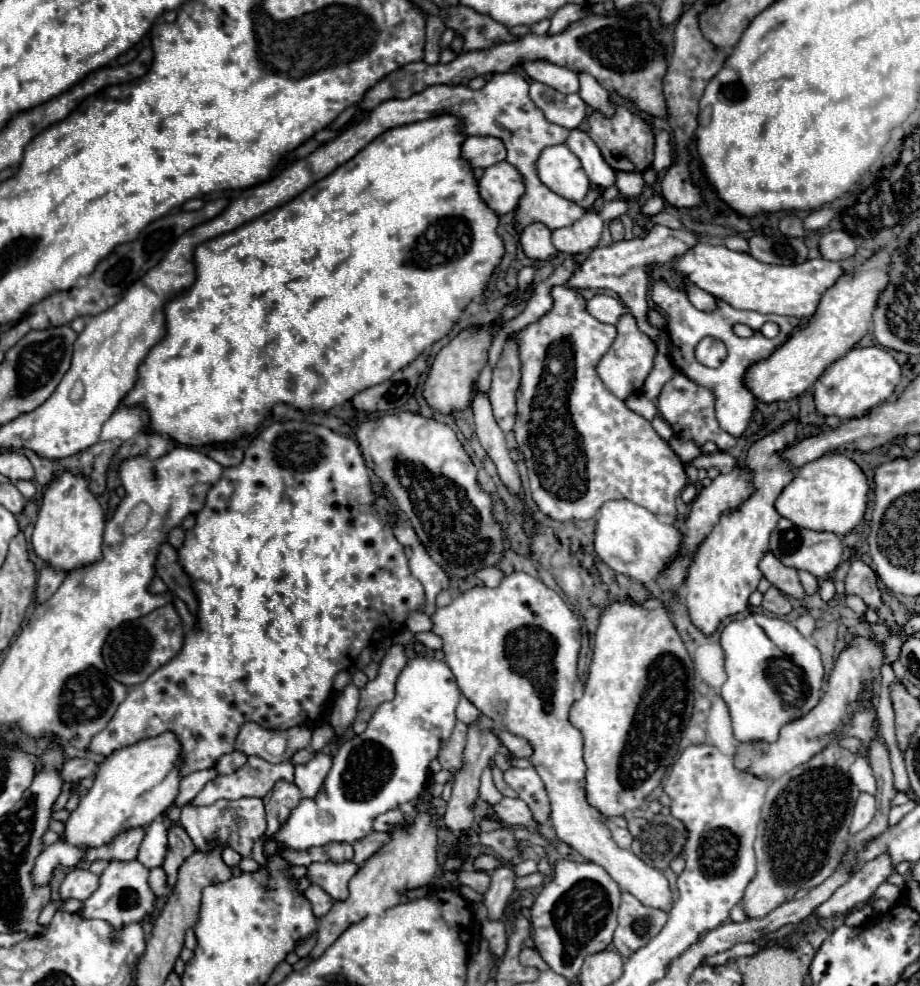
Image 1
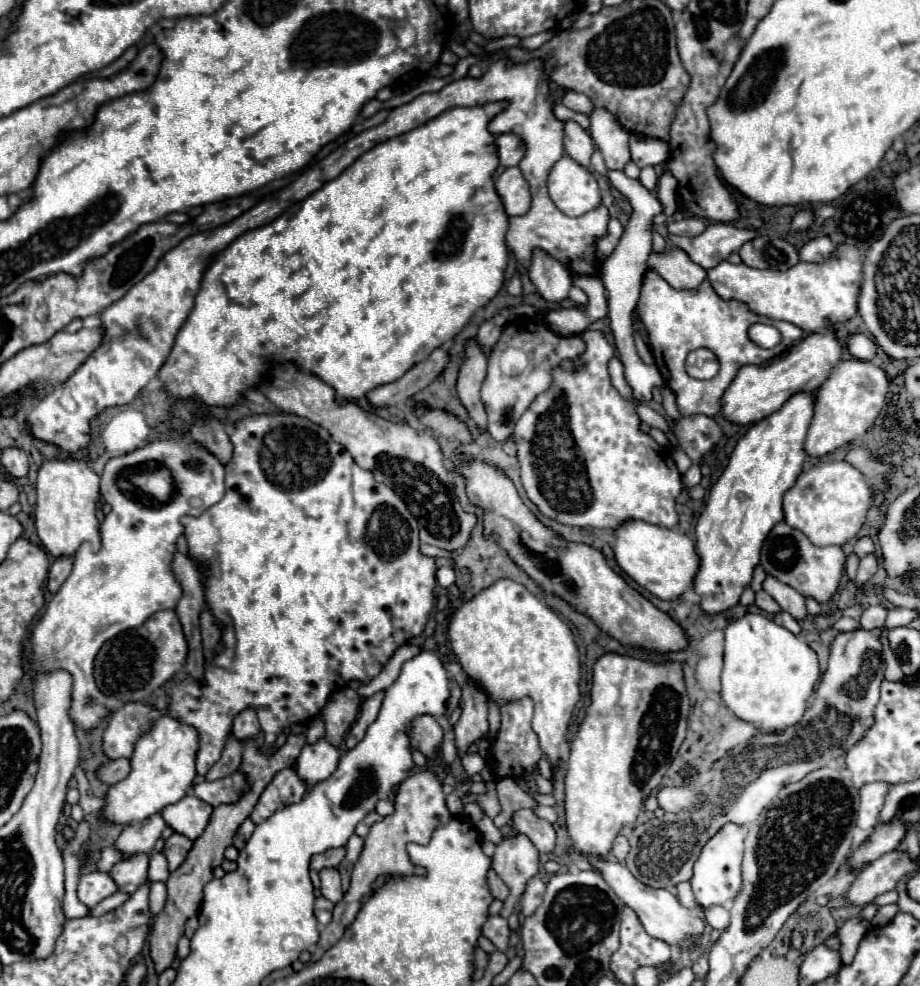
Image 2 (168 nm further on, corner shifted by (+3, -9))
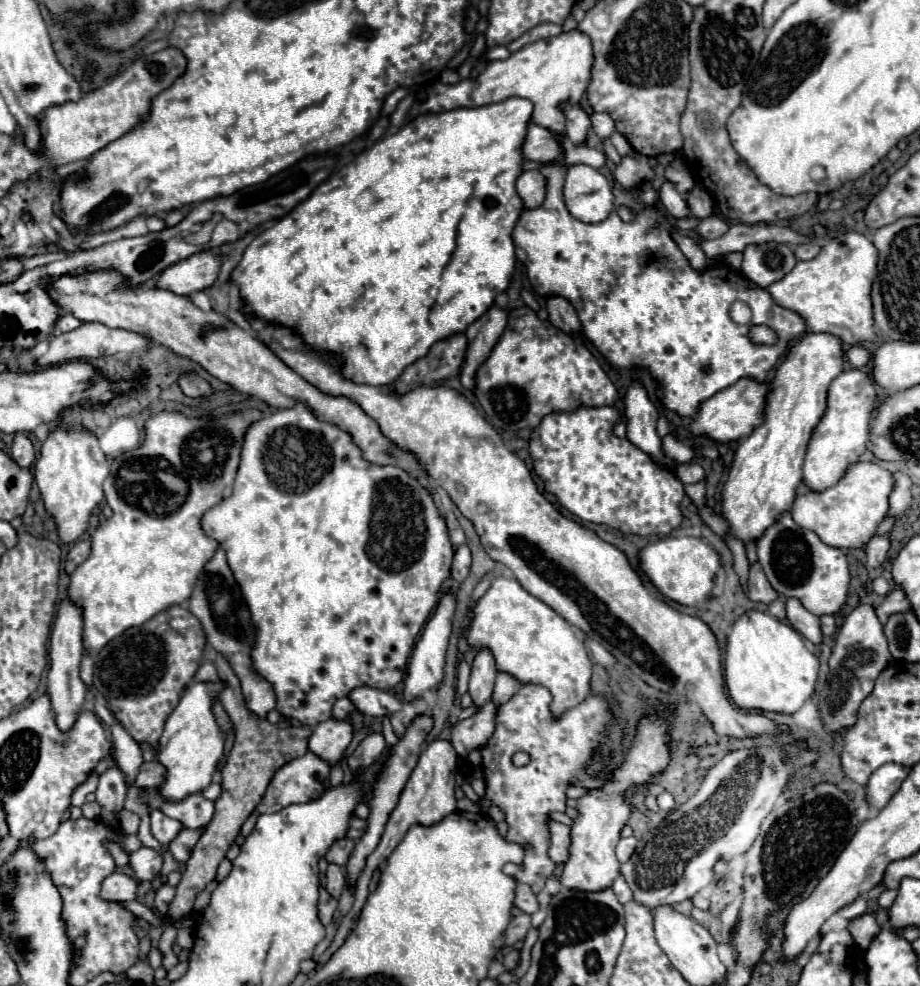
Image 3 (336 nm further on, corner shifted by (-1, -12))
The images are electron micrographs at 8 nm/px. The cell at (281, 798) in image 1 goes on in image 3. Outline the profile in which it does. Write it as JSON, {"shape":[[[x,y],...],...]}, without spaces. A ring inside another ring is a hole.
{"shape":[[[306,753],[304,757],[298,757],[290,763],[286,763],[282,769],[278,769],[278,773],[272,777],[270,785],[268,785],[268,791],[262,799],[262,803],[254,809],[254,813],[246,819],[246,823],[242,825],[242,835],[248,837],[250,831],[254,829],[256,821],[260,815],[264,813],[276,813],[292,803],[306,803],[306,801],[312,801],[316,799],[318,795],[322,795],[328,787],[330,787],[330,781],[328,781],[328,775],[330,775],[330,765],[326,765],[322,759],[318,759],[314,753]]]}

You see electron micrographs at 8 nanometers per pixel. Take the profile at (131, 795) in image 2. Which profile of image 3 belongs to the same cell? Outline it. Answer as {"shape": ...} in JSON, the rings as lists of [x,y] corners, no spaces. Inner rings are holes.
{"shape":[[[192,683],[180,697],[178,707],[170,713],[164,723],[164,733],[158,741],[156,759],[166,767],[164,783],[158,787],[158,797],[164,801],[182,801],[188,795],[200,793],[210,785],[216,773],[218,759],[224,751],[224,737],[210,713],[210,701],[220,693],[220,683]]]}

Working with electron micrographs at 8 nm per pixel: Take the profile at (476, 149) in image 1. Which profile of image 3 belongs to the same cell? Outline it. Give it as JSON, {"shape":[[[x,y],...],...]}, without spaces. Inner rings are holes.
{"shape":[[[530,125],[528,133],[524,137],[522,143],[522,157],[526,161],[540,161],[540,163],[548,163],[558,159],[558,155],[562,153],[558,139],[544,127],[538,125]]]}

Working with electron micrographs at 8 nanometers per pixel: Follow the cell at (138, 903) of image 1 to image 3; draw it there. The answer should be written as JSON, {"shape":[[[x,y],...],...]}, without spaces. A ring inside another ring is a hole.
{"shape":[[[140,847],[138,851],[130,853],[130,869],[136,881],[152,881],[158,869],[162,869],[162,855],[148,847]]]}

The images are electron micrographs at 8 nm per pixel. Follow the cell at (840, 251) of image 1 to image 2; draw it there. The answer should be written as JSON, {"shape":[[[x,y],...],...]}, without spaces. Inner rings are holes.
{"shape":[[[822,236],[822,238],[814,238],[810,240],[808,244],[804,244],[798,254],[800,254],[800,260],[804,262],[824,262],[826,258],[830,258],[832,254],[836,252],[836,246],[830,238]]]}

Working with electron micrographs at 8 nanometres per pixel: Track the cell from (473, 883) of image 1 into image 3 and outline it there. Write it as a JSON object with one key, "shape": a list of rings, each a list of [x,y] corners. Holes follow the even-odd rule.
{"shape":[[[516,883],[516,897],[514,897],[514,905],[518,909],[522,909],[524,913],[534,913],[538,909],[538,901],[536,895],[532,893],[532,889],[524,883]]]}

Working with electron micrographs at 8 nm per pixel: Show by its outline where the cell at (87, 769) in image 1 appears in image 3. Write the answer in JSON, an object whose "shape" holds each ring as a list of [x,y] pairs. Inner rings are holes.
{"shape":[[[152,761],[152,763],[142,763],[140,769],[138,769],[138,775],[134,779],[134,787],[156,787],[162,783],[162,777],[164,777],[164,769],[162,765],[158,765],[158,761]]]}

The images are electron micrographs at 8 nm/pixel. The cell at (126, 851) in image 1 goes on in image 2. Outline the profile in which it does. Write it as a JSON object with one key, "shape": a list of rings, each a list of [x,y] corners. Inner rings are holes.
{"shape":[[[152,814],[150,818],[138,822],[138,824],[130,824],[124,828],[124,832],[120,834],[120,838],[116,840],[116,848],[126,856],[138,854],[138,852],[152,852],[156,840],[162,836],[164,828],[168,824],[164,822],[164,818],[160,814]]]}

